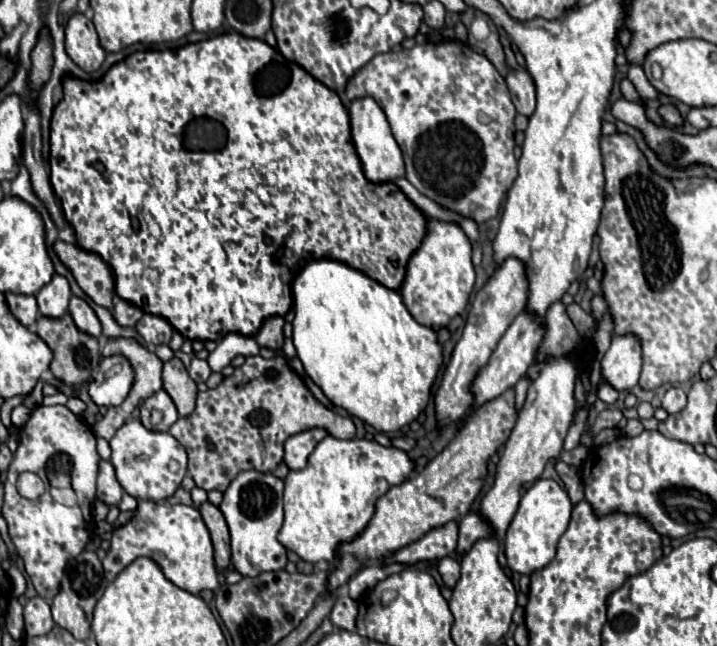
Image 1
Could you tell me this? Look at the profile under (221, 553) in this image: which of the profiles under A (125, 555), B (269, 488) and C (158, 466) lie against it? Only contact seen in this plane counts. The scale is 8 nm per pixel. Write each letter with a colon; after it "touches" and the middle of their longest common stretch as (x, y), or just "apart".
A: touches (211, 539)
B: touches (228, 532)
C: apart

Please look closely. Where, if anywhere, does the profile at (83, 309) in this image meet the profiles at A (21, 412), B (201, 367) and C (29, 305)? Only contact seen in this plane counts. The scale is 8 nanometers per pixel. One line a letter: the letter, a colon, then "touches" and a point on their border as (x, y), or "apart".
A: apart
B: apart
C: apart

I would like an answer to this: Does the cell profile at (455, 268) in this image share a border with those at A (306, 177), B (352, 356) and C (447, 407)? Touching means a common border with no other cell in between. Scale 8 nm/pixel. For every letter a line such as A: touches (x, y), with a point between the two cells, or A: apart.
A: touches (414, 252)
B: touches (411, 313)
C: touches (469, 301)

